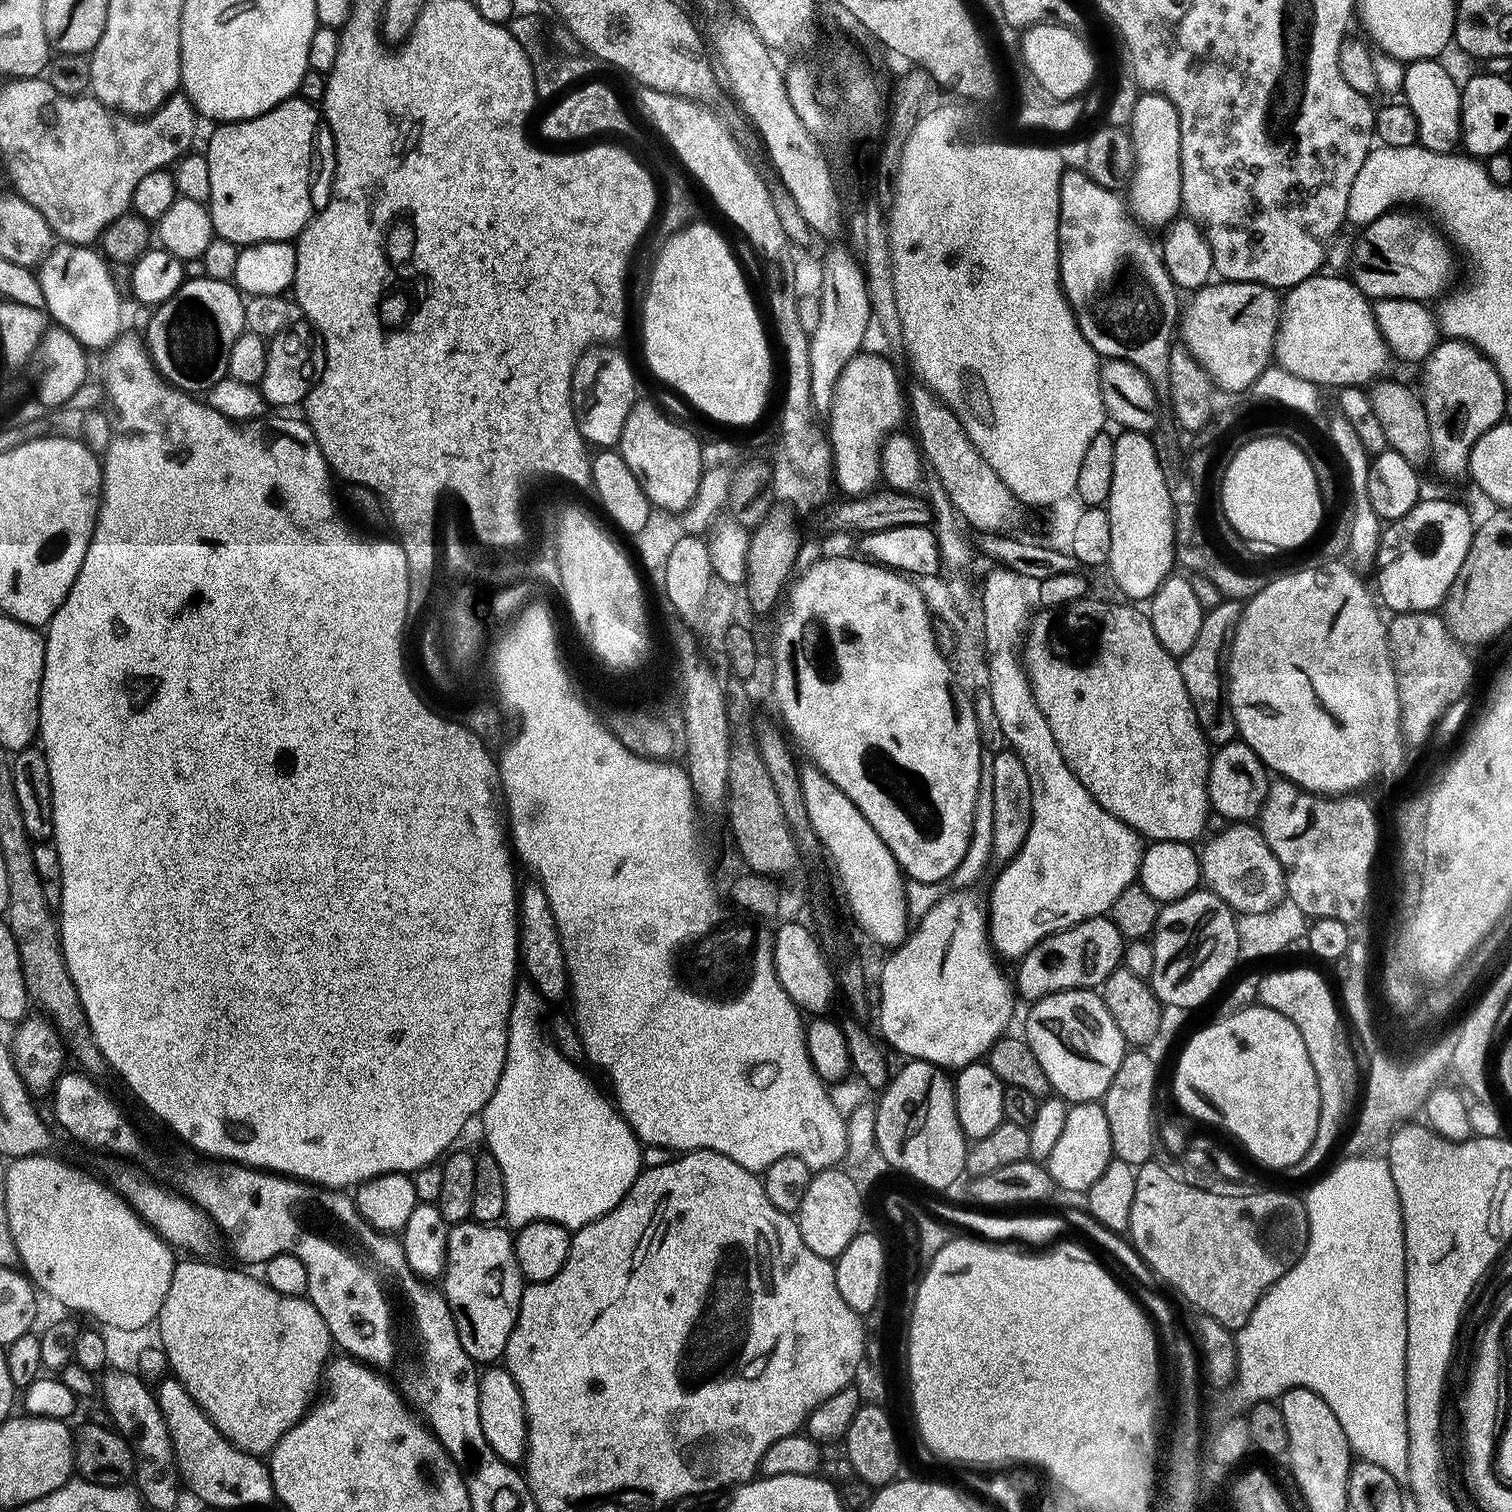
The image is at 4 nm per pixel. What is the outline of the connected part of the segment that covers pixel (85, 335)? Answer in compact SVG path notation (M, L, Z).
M67 242L57 243L38 269L42 298L49 317L59 327L74 334L85 350L103 350L122 332L120 292L112 281L111 270L109 261L95 247Z

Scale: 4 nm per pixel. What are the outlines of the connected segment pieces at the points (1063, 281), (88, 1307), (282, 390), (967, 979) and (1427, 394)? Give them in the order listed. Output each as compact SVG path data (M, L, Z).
M1084 170L1072 172L1065 171L1064 177L1060 180L1060 225L1058 226L1058 242L1060 243L1060 288L1064 292L1064 297L1068 299L1068 304L1076 315L1076 324L1080 332L1086 338L1088 345L1096 351L1097 357L1115 358L1124 360L1127 364L1132 364L1145 378L1152 383L1156 390L1156 395L1161 401L1171 401L1170 394L1170 358L1174 347L1174 337L1178 332L1178 304L1176 308L1176 295L1178 289L1172 283L1171 276L1164 265L1164 257L1161 249L1148 236L1149 233L1138 223L1132 214L1132 209L1125 197L1119 191L1103 188L1098 183L1092 181Z
M52 1154L21 1156L13 1159L9 1164L11 1165L6 1172L2 1198L7 1206L8 1225L10 1226L11 1238L14 1240L17 1259L33 1285L41 1293L46 1292L64 1307L70 1310L86 1312L88 1315L93 1316L103 1327L133 1330L155 1321L160 1315L162 1302L165 1300L166 1291L169 1290L170 1278L173 1276L173 1270L176 1265L173 1249L148 1225L144 1224L141 1218L128 1206L127 1201L121 1198L119 1193L116 1193L111 1187L106 1188L90 1175L85 1175L60 1159L52 1157Z
M296 322L291 328L271 337L267 345L266 370L258 385L260 392L269 405L277 404L280 408L299 405L319 382L324 369L324 342L320 333L307 322Z
M952 890L941 895L935 904L927 905L924 917L920 920L920 925L911 929L910 935L891 953L893 955L884 964L884 969L880 972L880 1032L879 1035L888 1039L888 1044L892 1048L897 1048L904 1055L904 1058L913 1060L925 1060L931 1064L937 1064L939 1068L945 1070L959 1070L965 1068L967 1064L977 1063L987 1053L988 1049L1001 1039L1009 1031L1008 1023L1012 1020L1012 994L1014 988L1004 977L1004 972L999 968L997 957L990 943L988 934L988 909L985 897L979 896L976 890Z
M1444 338L1437 342L1423 360L1420 369L1422 370L1418 391L1424 401L1426 418L1430 426L1431 467L1436 467L1444 476L1460 476L1463 472L1465 475L1469 471L1472 448L1478 442L1478 438L1482 438L1486 430L1490 430L1505 419L1504 379L1500 377L1496 367L1473 344L1451 338Z

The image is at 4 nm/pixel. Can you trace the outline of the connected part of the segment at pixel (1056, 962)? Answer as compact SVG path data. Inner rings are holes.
M1095 916L1072 928L1065 928L1041 940L1019 961L1015 980L1017 991L1028 1002L1035 1002L1050 992L1083 987L1087 983L1086 978L1090 977L1089 985L1099 987L1113 969L1119 967L1123 945L1124 939L1116 924L1106 916Z

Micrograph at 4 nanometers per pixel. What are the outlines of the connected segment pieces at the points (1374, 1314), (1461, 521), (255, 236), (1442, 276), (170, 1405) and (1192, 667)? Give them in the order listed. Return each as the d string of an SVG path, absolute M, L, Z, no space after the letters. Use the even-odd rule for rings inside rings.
M1379 1155L1348 1156L1341 1164L1336 1164L1308 1193L1303 1193L1302 1203L1308 1228L1308 1241L1304 1244L1304 1253L1295 1257L1288 1271L1281 1274L1267 1292L1261 1296L1254 1306L1248 1321L1235 1333L1236 1343L1236 1377L1234 1388L1247 1402L1257 1400L1275 1401L1286 1390L1305 1388L1310 1390L1330 1410L1338 1422L1342 1422L1342 1430L1346 1430L1348 1444L1359 1459L1374 1462L1374 1466L1382 1466L1394 1478L1404 1482L1408 1479L1408 1427L1406 1426L1406 1282L1404 1281L1404 1219L1400 1213L1400 1199L1394 1186L1394 1178L1390 1174L1387 1163Z
M1421 499L1402 518L1383 529L1380 547L1375 549L1376 588L1389 613L1431 612L1443 605L1450 586L1469 553L1475 523L1460 504L1448 500Z
M293 98L283 100L278 106L274 106L269 112L263 112L261 116L255 116L249 120L234 120L231 122L220 122L215 125L212 137L208 140L208 165L210 166L210 198L207 202L208 213L212 219L212 231L217 236L226 238L226 242L237 246L250 244L261 244L262 242L278 242L286 240L295 241L300 232L308 225L308 221L314 215L312 208L312 143L316 140L316 120L318 124L318 108L308 100Z
M1404 210L1384 212L1374 222L1365 224L1359 229L1360 237L1357 238L1356 245L1353 243L1350 248L1351 282L1373 302L1382 299L1410 299L1421 302L1431 302L1430 300L1434 299L1435 301L1455 285L1452 283L1456 280L1457 253L1449 237L1445 236L1435 223L1427 224L1422 217L1415 216L1412 212L1400 211Z
M164 1378L159 1381L160 1389L155 1389L157 1404L165 1416L169 1427L170 1438L173 1440L173 1452L176 1455L176 1465L180 1468L180 1479L204 1504L212 1508L256 1508L259 1504L273 1503L274 1489L272 1473L269 1465L259 1456L252 1456L238 1446L230 1443L220 1431L210 1422L210 1418L190 1398L190 1394L174 1378Z
M1225 599L1217 608L1211 609L1202 622L1202 630L1198 630L1198 638L1194 638L1194 646L1190 646L1190 650L1186 650L1186 654L1178 660L1182 682L1186 682L1190 702L1196 711L1200 728L1204 731L1204 739L1212 746L1229 744L1238 736L1236 719L1228 702L1227 686L1232 637L1236 634L1236 621L1241 611L1241 605L1230 599Z

